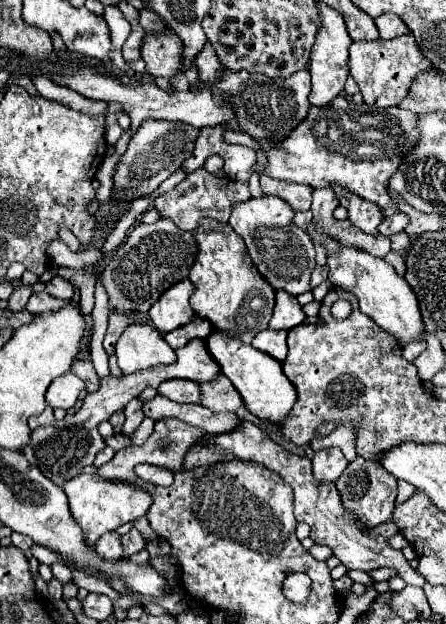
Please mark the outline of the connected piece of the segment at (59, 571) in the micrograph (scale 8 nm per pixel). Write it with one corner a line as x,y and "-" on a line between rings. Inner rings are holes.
56,562
51,565
53,576
61,581
63,584
66,584
72,581
72,572
69,567
62,567
62,563

